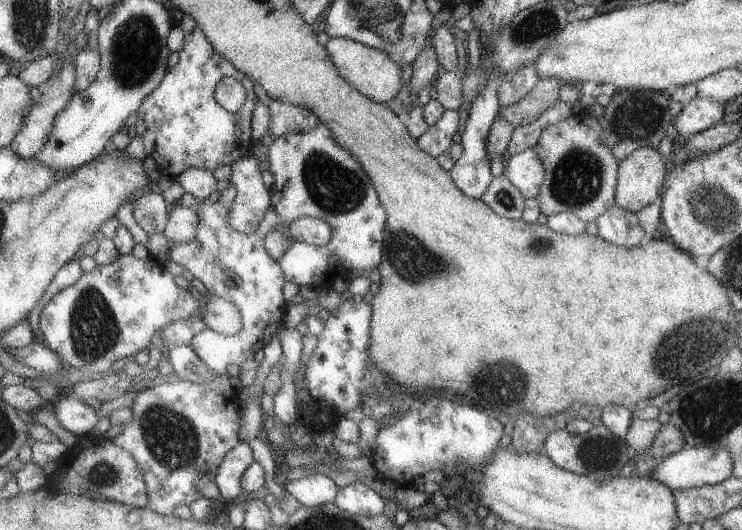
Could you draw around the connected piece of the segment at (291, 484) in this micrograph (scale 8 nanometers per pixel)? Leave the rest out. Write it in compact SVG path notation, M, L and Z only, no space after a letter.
M313 474L286 482L289 491L302 506L316 507L333 503L339 494L339 486L329 476Z

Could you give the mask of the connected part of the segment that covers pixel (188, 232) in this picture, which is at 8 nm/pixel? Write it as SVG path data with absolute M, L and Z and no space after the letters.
M178 204L171 212L164 230L164 236L172 244L191 242L197 236L200 226L198 204L187 207Z

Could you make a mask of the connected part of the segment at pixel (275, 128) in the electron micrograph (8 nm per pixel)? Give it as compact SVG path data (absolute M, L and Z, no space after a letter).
M270 98L270 100L268 133L277 138L283 134L291 134L291 132L309 132L319 124L319 117L313 110L307 110L296 104L287 104L275 98Z

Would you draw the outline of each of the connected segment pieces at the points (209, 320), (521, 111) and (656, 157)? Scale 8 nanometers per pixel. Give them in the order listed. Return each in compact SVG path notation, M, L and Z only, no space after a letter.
M208 295L206 299L208 303L203 313L208 328L227 336L239 334L243 328L243 318L237 305L215 295Z
M538 78L535 86L519 102L502 106L497 116L512 127L527 124L554 106L559 87L555 78Z
M637 147L618 162L614 186L613 205L636 213L645 208L659 195L661 185L667 182L670 174L668 161L659 155L657 149Z

